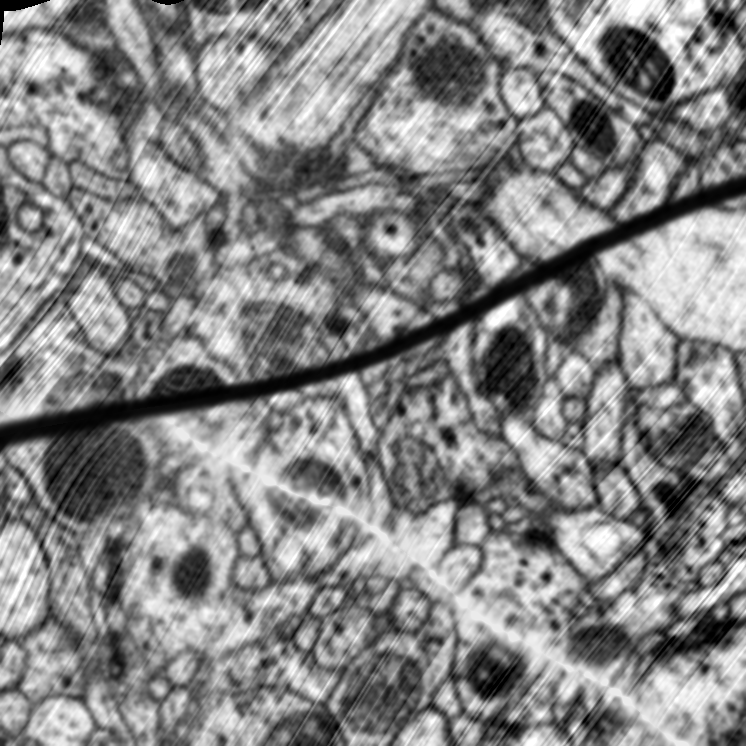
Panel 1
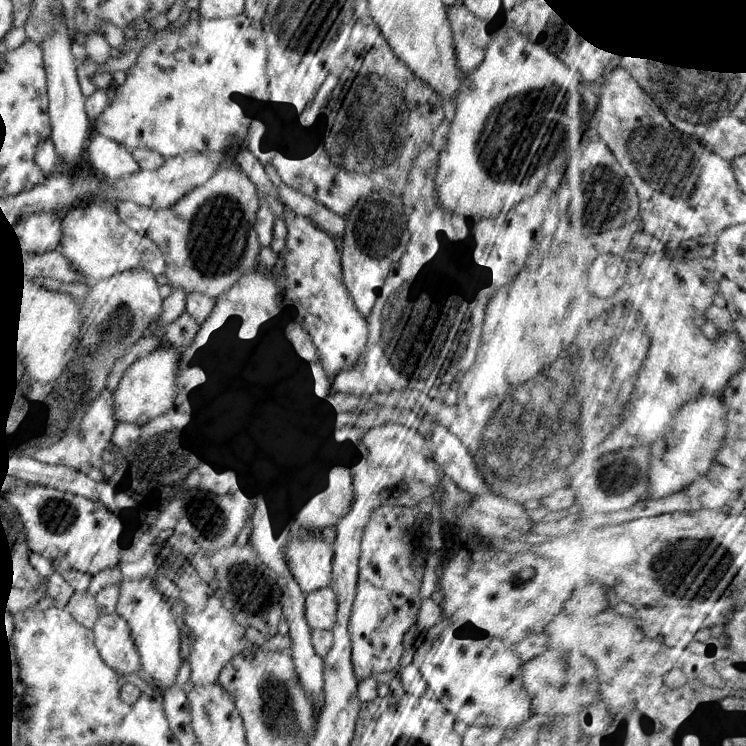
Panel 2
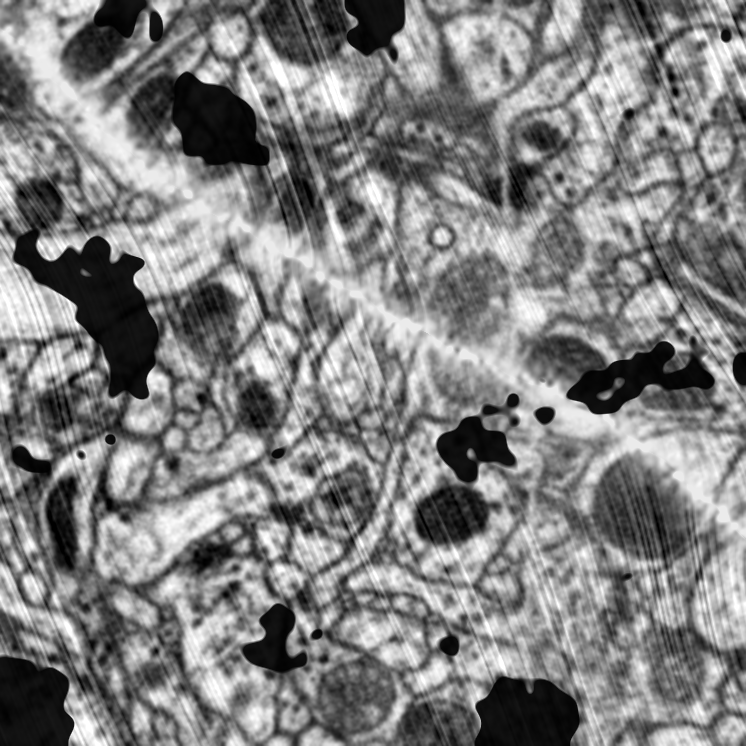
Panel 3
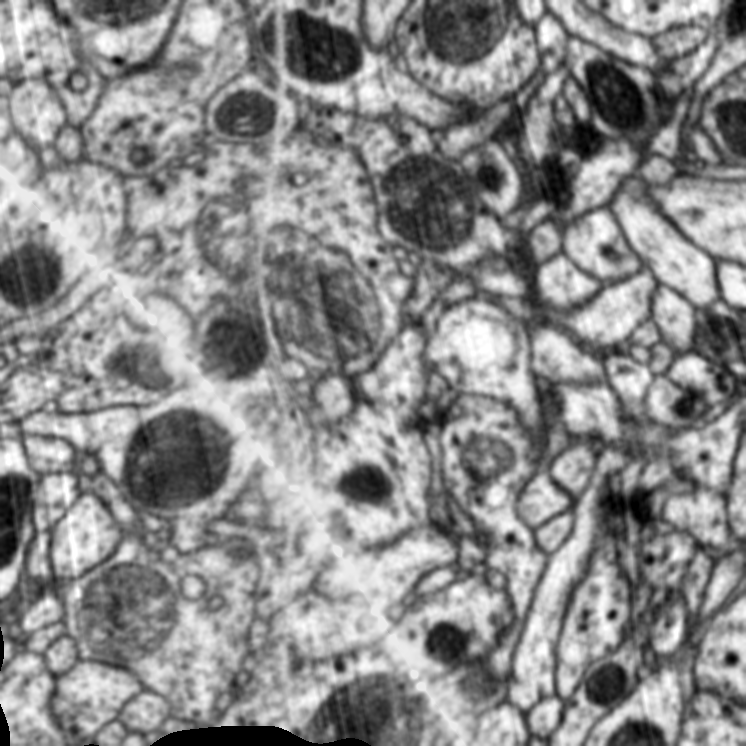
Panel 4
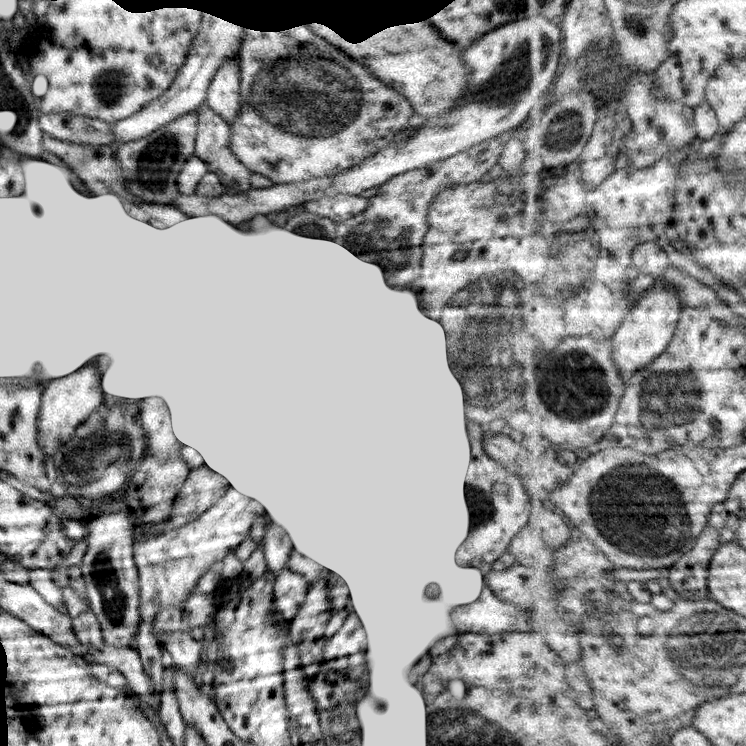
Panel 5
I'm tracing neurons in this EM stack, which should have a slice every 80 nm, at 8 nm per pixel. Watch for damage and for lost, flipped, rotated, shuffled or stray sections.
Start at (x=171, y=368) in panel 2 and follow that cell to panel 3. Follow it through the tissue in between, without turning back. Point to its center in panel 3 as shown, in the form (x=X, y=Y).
(x=59, y=360)

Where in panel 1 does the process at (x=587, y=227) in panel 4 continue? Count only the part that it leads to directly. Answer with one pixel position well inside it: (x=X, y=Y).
(x=562, y=281)

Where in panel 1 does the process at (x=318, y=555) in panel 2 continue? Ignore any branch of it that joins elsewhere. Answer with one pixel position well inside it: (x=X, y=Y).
(x=471, y=526)

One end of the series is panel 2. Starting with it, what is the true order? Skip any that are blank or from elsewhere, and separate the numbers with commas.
2, 4, 5, 3, 1

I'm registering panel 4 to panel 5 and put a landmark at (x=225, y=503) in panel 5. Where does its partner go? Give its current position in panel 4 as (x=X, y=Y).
(x=636, y=423)

